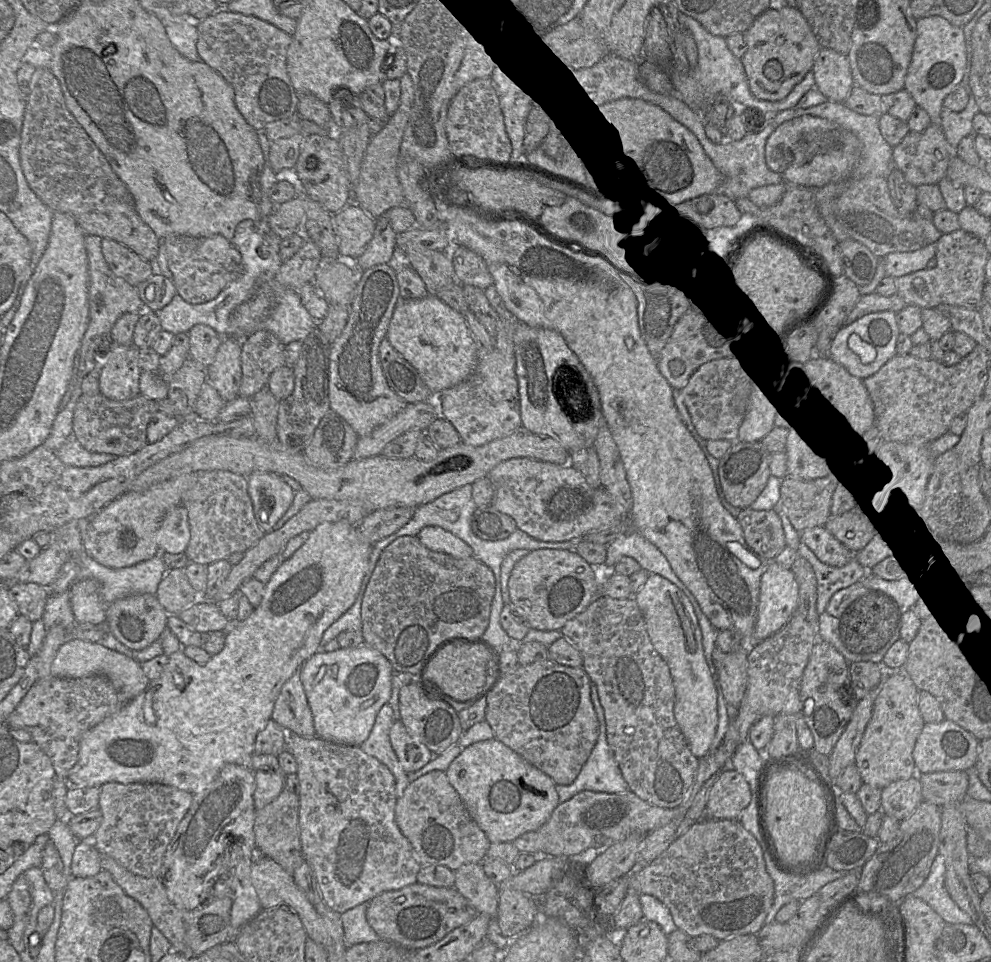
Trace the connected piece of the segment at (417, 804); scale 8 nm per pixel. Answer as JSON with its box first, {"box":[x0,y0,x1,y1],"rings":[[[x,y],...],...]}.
{"box":[395,771,490,871],"rings":[[[430,771],[410,781],[403,794],[397,799],[395,820],[422,866],[443,865],[455,871],[462,865],[481,863],[486,858],[490,842],[469,815],[458,793],[448,781],[445,771]]]}

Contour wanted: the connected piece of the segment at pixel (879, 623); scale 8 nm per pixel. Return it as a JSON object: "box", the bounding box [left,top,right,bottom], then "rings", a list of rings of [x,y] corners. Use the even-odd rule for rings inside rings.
{"box":[839,590,901,654],"rings":[[[869,590],[866,594],[856,598],[839,617],[839,632],[845,647],[855,654],[870,654],[880,650],[890,639],[895,628],[900,626],[901,609],[898,604],[879,590]]]}

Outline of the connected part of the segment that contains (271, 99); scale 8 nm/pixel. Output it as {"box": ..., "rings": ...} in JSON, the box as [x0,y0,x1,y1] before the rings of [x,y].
{"box":[197,8,298,131],"rings":[[[220,8],[200,20],[197,25],[197,52],[201,60],[216,70],[234,90],[237,109],[246,122],[256,131],[264,131],[265,126],[276,120],[297,114],[298,94],[287,73],[287,50],[292,36],[276,26],[253,15],[244,15]]]}

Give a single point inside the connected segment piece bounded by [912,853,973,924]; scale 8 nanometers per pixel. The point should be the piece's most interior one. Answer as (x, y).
(933, 892)

